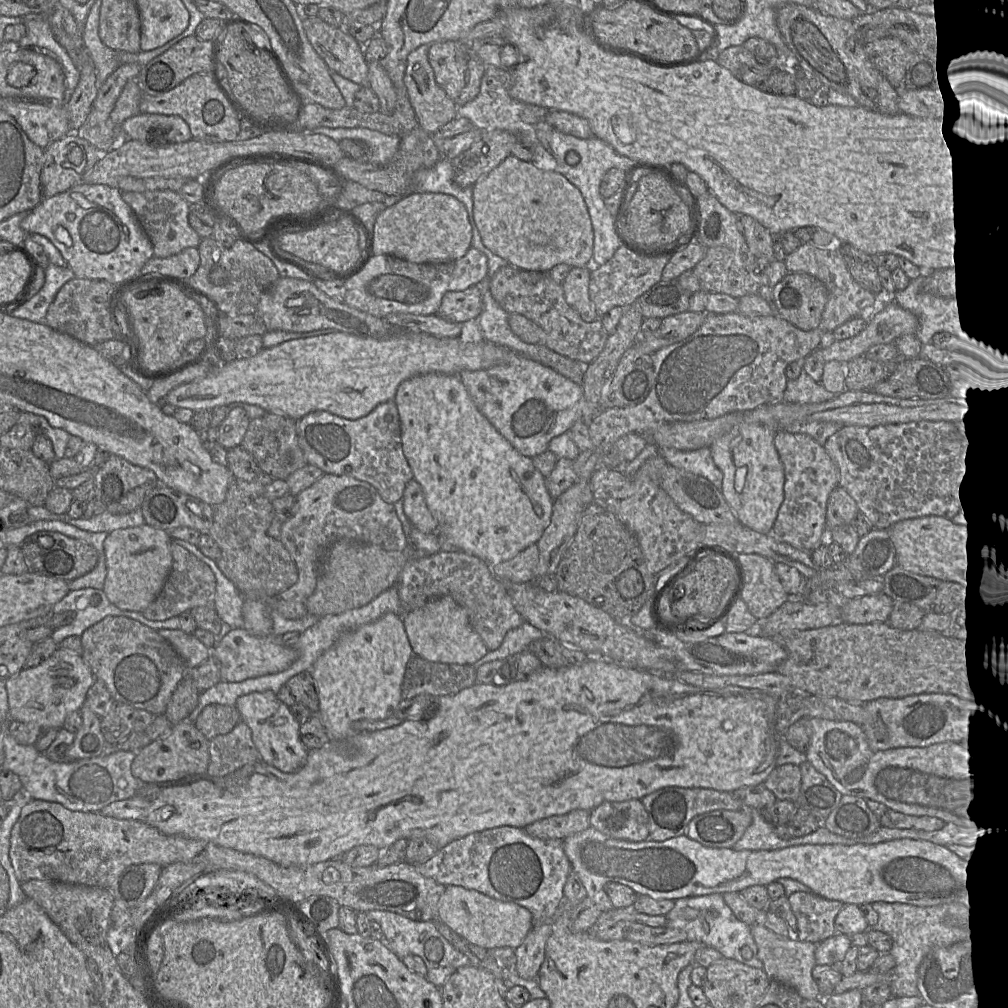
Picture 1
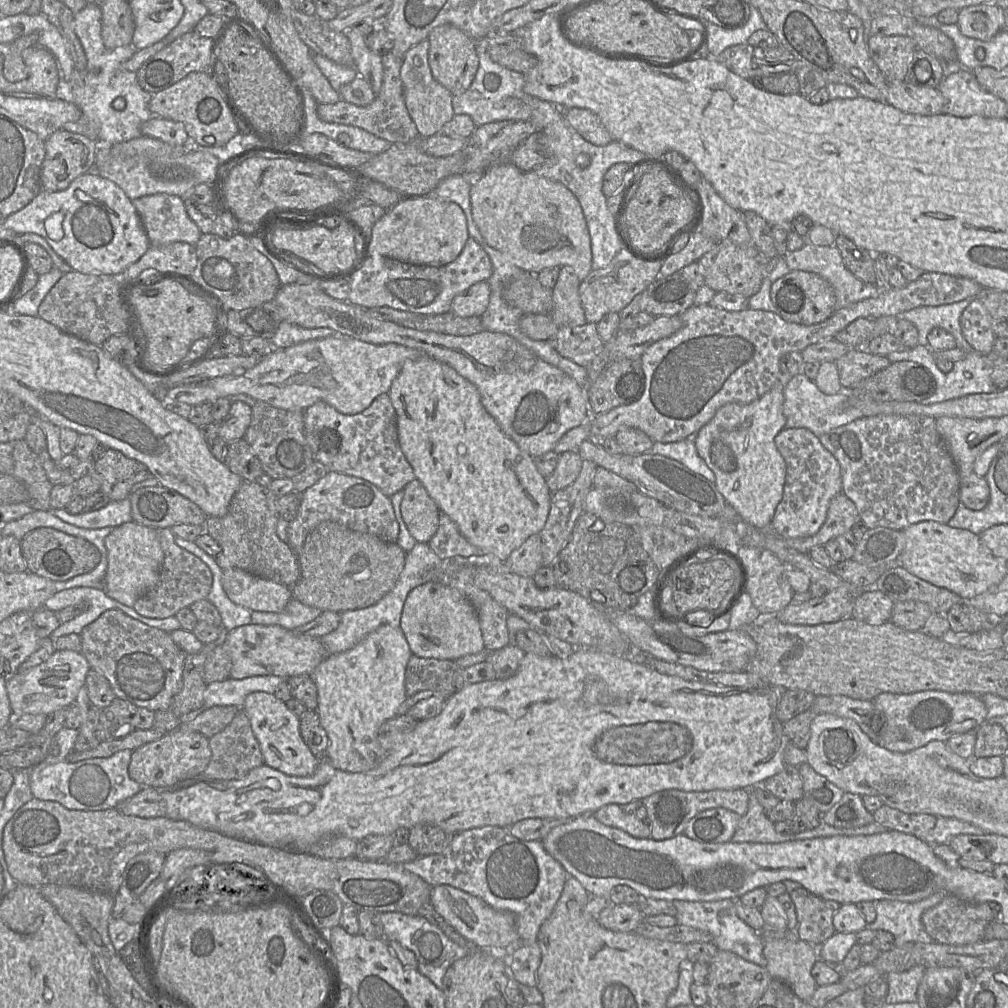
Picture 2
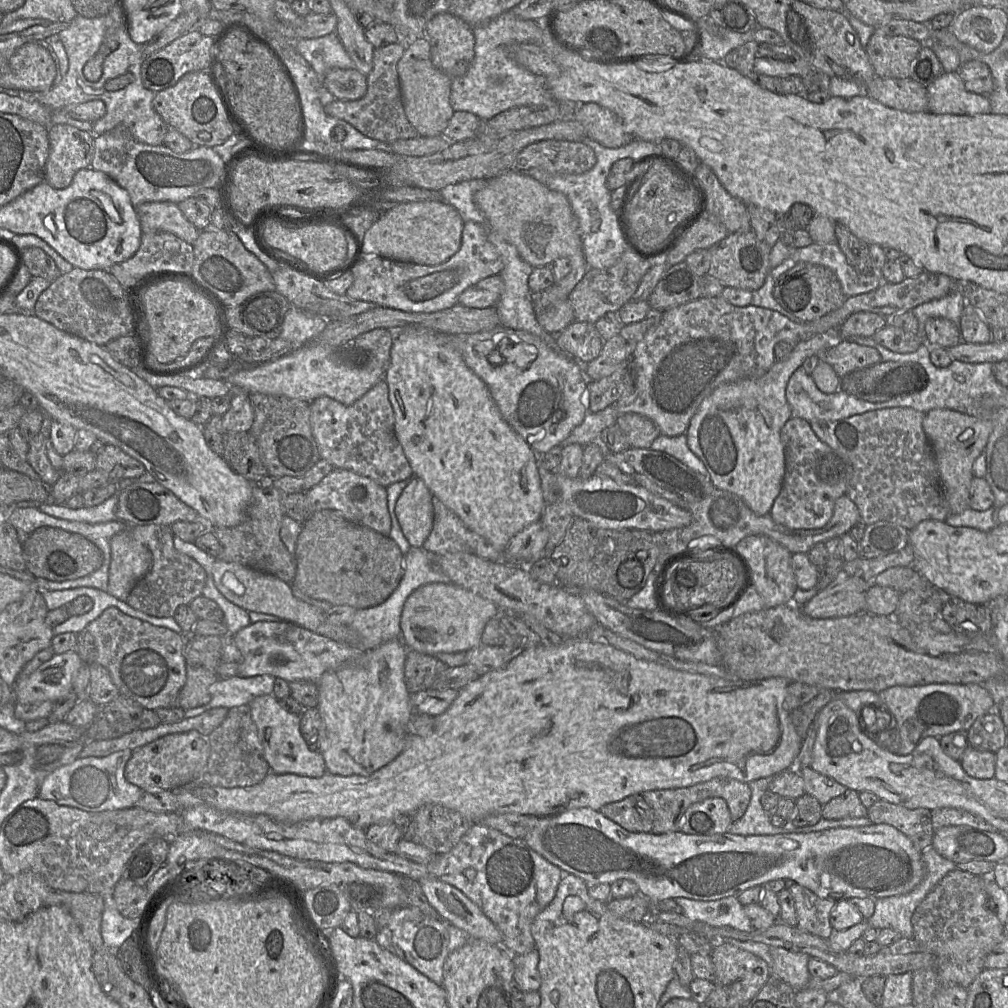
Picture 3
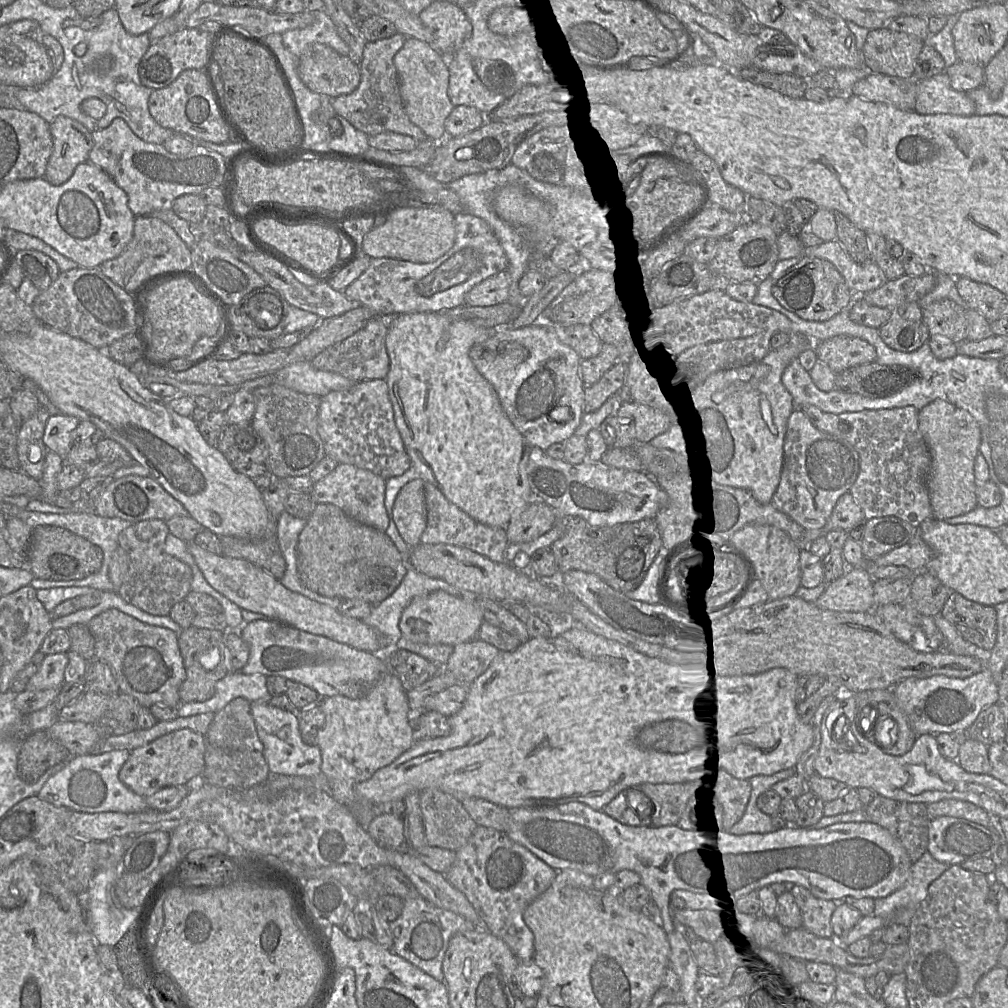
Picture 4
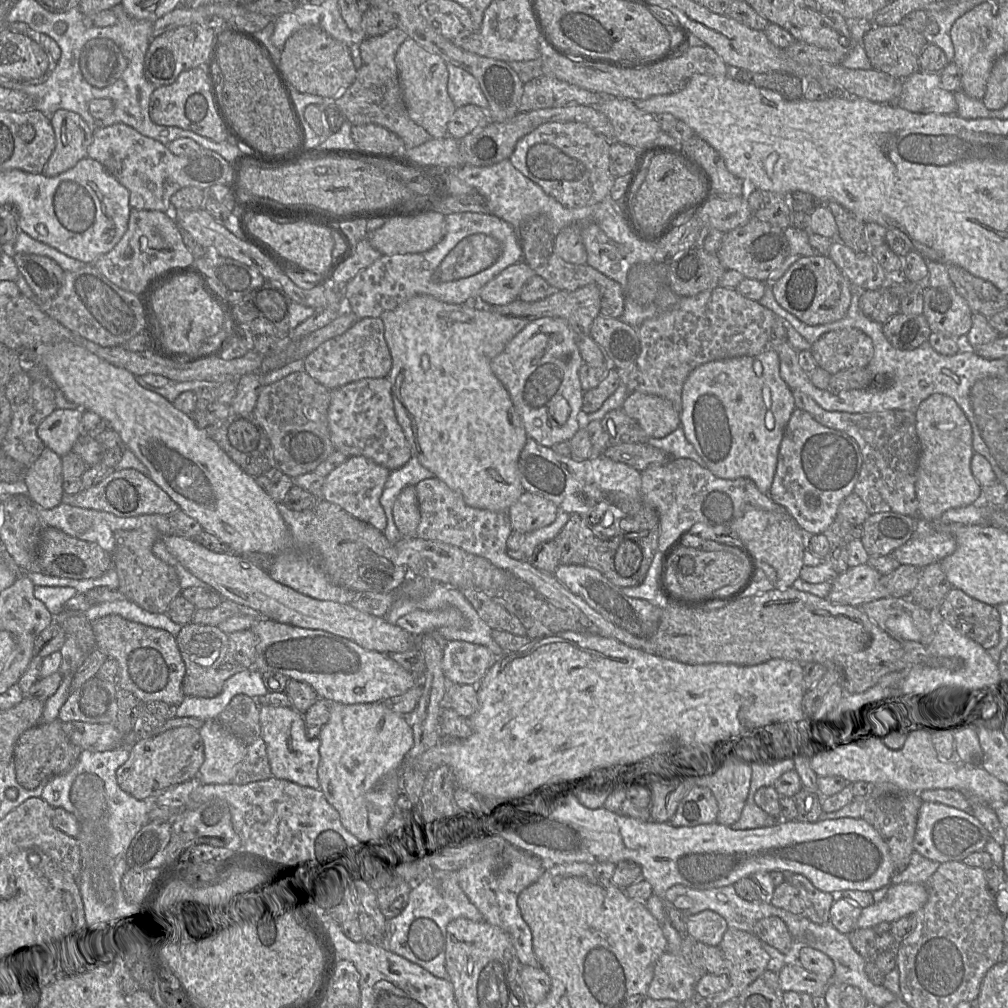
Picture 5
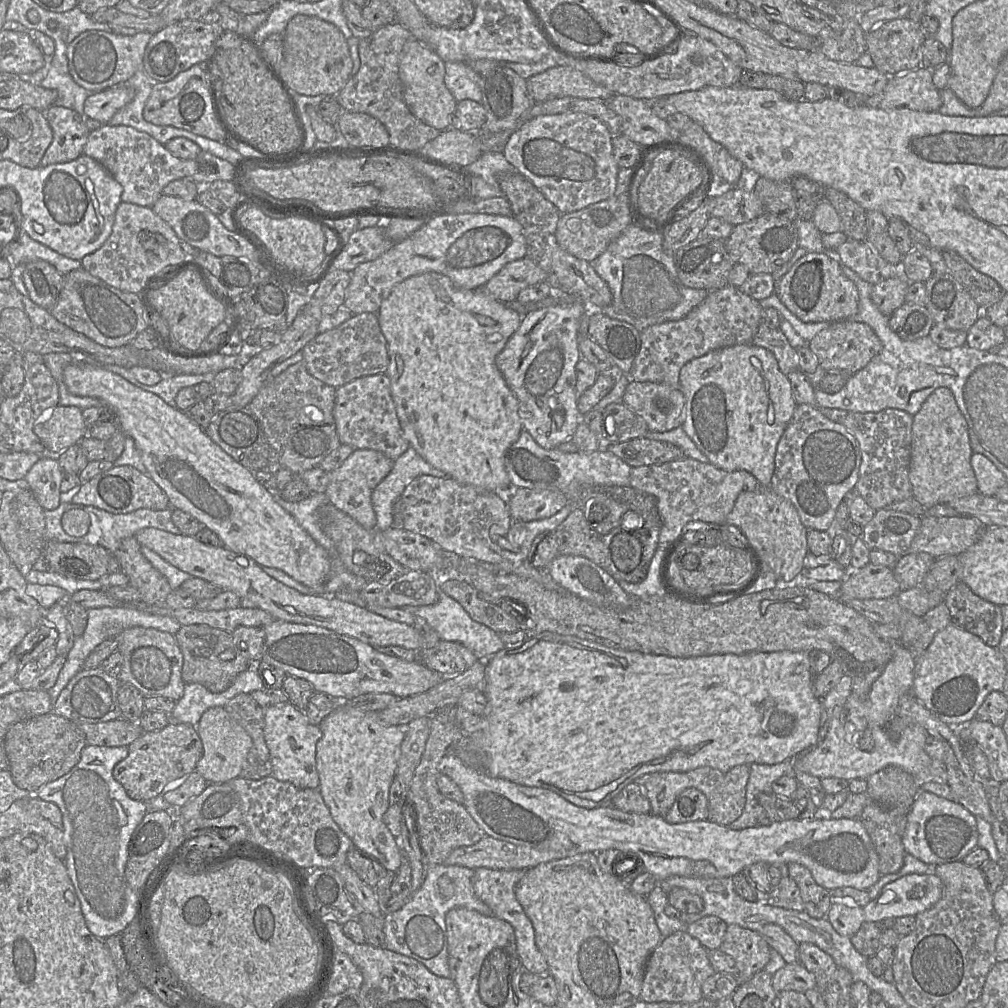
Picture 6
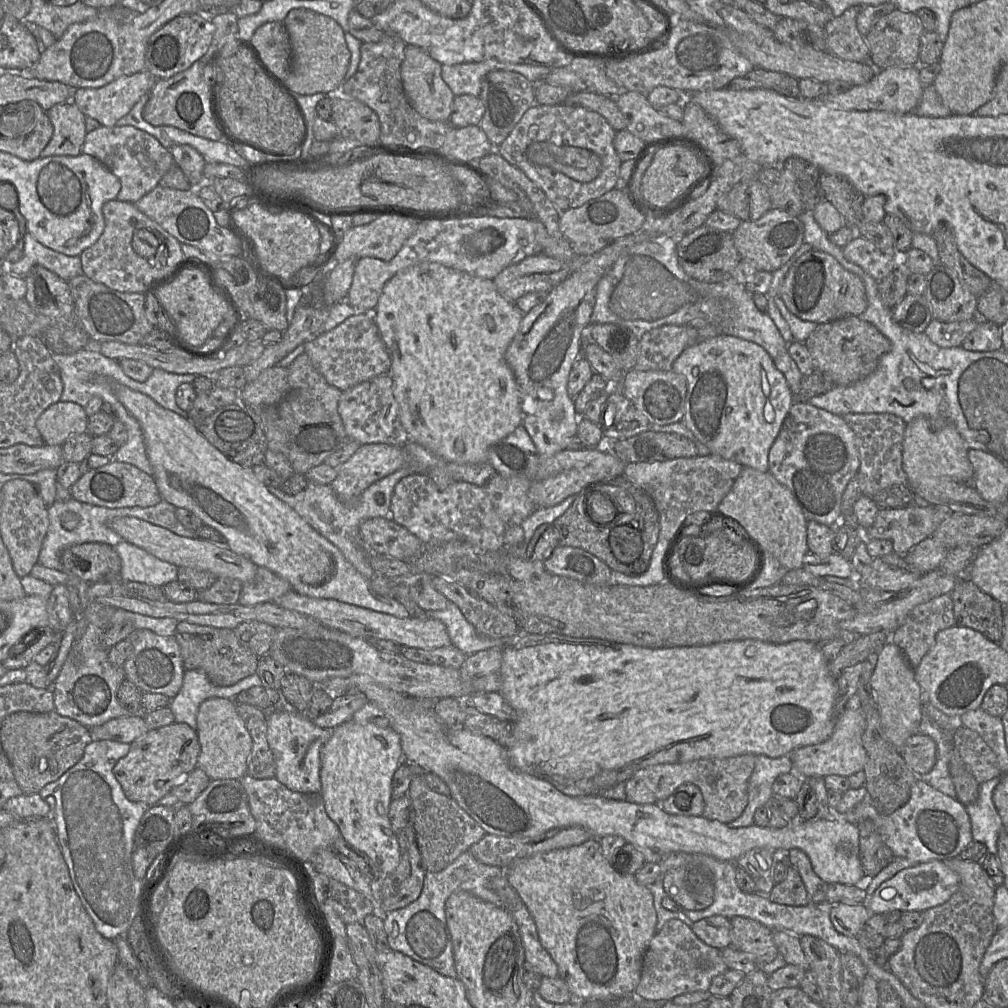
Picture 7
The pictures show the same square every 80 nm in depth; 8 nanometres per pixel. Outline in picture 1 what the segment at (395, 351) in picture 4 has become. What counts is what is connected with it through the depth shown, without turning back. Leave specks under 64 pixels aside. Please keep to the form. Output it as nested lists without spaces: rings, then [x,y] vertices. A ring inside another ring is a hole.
[[[427,373],[406,379],[399,384],[393,401],[399,413],[402,450],[412,470],[413,478],[422,487],[426,504],[437,521],[437,535],[442,551],[462,551],[494,566],[514,558],[528,546],[537,544],[550,524],[554,500],[546,488],[545,478],[534,467],[532,458],[520,454],[480,412],[459,375]]]

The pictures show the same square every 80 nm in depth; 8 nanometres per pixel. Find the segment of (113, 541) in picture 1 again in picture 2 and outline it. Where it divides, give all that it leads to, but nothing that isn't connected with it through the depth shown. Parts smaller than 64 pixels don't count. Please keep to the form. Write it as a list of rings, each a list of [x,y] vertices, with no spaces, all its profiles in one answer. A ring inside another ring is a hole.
[[[134,521],[127,522],[113,529],[105,538],[105,546],[108,554],[105,593],[117,602],[132,608],[159,579],[164,553],[156,529]]]

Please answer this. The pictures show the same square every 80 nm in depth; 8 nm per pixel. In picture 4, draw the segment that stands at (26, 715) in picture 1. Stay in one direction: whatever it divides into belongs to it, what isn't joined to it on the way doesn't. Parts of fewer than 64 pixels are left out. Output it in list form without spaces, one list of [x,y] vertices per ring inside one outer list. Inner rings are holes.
[[[67,653],[47,655],[39,671],[29,680],[26,690],[61,688],[68,661]]]

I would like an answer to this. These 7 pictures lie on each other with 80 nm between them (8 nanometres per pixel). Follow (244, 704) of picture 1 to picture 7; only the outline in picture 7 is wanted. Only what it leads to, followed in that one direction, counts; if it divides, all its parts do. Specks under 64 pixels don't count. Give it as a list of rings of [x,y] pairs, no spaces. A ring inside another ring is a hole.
[[[293,708],[273,709],[267,712],[267,742],[272,750],[276,774],[275,778],[294,792],[319,794],[320,750],[331,736],[331,730],[318,727],[304,714]]]

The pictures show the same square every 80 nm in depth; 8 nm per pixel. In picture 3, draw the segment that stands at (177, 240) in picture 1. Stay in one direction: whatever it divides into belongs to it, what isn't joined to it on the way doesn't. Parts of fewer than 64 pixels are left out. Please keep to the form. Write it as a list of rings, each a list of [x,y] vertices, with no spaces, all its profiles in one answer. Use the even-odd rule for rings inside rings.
[[[145,202],[137,208],[142,233],[170,232],[193,245],[200,231],[173,202]]]

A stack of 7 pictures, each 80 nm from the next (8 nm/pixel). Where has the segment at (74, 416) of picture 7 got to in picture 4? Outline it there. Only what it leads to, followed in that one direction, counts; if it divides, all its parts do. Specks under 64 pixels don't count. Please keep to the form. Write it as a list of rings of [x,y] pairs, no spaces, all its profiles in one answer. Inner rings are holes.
[[[58,413],[50,415],[45,426],[43,442],[47,449],[64,458],[73,443],[73,432],[80,420],[74,416]]]

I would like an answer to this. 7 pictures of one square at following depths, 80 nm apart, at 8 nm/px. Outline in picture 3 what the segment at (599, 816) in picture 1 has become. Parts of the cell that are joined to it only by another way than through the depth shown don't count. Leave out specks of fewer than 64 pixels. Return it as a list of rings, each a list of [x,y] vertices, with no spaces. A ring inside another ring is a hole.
[[[632,795],[606,804],[599,811],[630,832],[648,833],[652,831],[653,814],[641,795]],[[640,808],[645,808],[648,815],[641,817],[639,815]]]

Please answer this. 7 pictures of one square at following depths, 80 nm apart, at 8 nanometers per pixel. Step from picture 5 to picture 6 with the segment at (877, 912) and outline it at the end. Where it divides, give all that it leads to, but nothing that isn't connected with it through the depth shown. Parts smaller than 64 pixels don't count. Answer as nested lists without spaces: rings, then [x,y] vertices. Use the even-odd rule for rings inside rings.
[[[934,873],[909,874],[886,884],[878,896],[863,907],[866,922],[916,916],[942,897],[943,884]]]

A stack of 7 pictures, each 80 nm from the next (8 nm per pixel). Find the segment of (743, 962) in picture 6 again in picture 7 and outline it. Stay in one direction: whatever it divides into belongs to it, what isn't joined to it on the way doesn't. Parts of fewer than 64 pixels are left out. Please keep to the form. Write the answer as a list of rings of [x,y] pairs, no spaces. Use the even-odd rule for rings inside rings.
[[[741,916],[730,919],[731,944],[733,948],[751,954],[758,968],[770,963],[779,951],[773,939],[773,930],[761,923]]]

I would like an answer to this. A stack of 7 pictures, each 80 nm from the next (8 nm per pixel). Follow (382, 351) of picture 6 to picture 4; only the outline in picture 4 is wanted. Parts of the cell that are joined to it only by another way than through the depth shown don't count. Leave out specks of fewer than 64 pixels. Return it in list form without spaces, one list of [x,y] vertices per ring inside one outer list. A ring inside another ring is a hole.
[[[375,317],[355,334],[328,347],[310,362],[318,370],[337,373],[354,382],[385,379],[390,367],[390,360],[386,350],[387,332],[388,322],[385,318]]]

